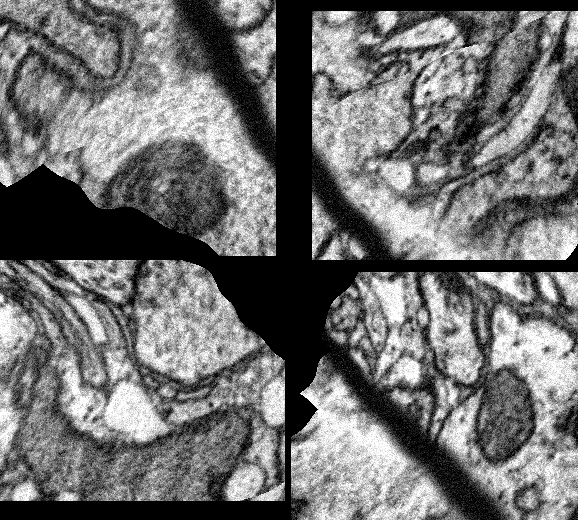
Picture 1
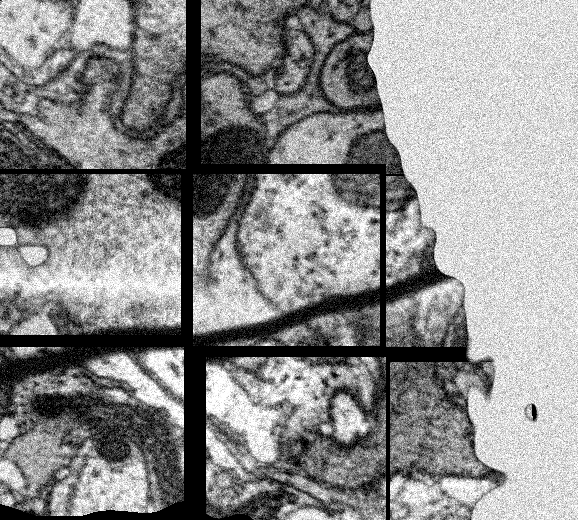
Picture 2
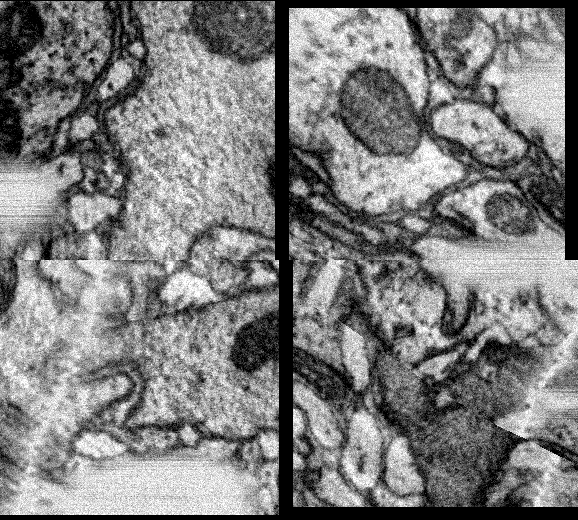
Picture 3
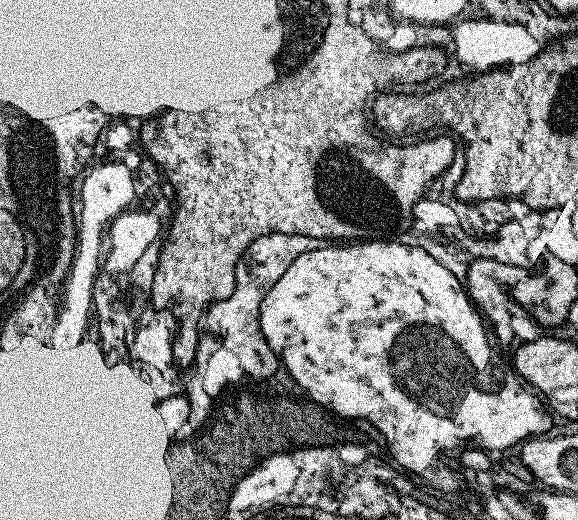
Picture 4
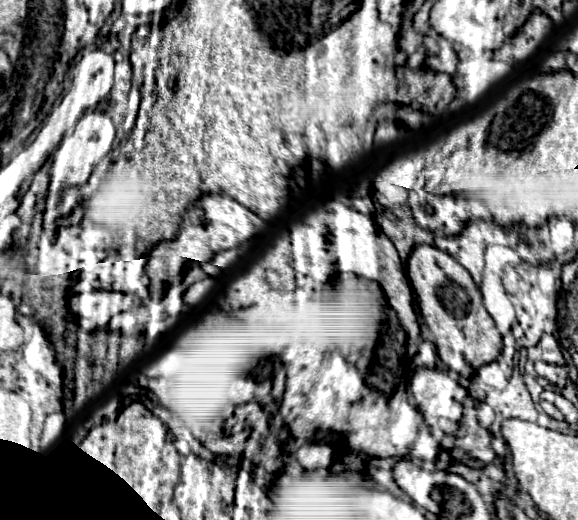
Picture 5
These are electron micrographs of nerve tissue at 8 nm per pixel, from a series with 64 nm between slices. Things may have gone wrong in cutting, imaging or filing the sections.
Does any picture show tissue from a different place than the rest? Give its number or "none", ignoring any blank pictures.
none

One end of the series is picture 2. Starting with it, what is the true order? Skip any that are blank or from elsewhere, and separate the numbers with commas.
2, 5, 4, 3, 1

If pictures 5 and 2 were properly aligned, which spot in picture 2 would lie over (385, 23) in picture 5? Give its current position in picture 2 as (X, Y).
(35, 102)

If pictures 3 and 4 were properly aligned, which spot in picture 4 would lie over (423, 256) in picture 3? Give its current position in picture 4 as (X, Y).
(494, 496)

